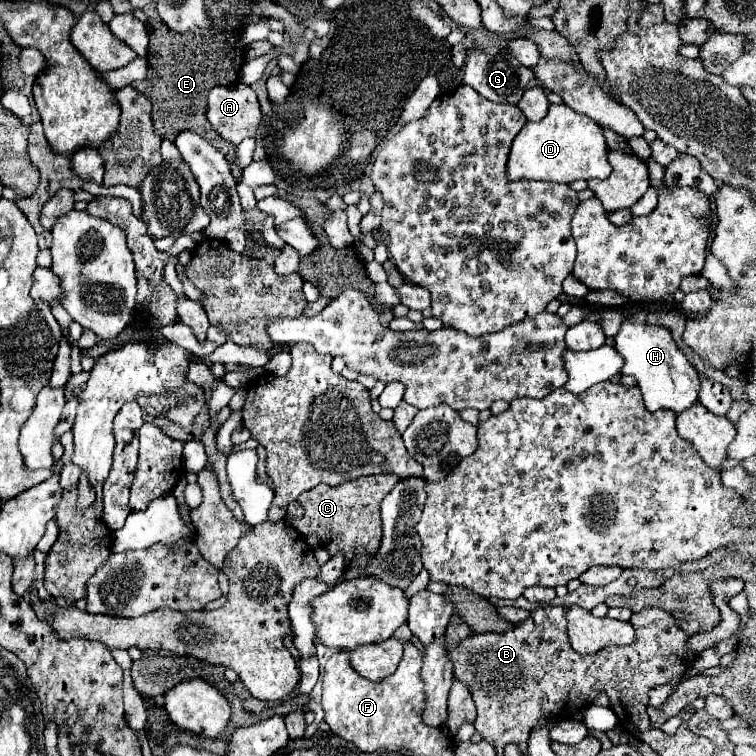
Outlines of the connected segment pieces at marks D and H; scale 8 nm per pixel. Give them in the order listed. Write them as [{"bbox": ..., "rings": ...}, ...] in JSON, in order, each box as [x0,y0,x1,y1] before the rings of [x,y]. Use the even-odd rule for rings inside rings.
[{"bbox":[506,104,612,184],"rings":[[[552,104],[540,122],[526,122],[526,126],[514,138],[506,162],[506,178],[512,182],[546,180],[562,184],[590,178],[604,180],[612,172],[606,154],[608,148],[602,128],[592,118],[574,112],[566,104]]]},{"bbox":[616,320,700,412],"rings":[[[624,320],[616,336],[616,350],[626,360],[622,374],[630,374],[638,380],[638,386],[644,396],[644,404],[650,412],[660,408],[682,412],[698,400],[698,392],[700,392],[698,370],[678,350],[676,342],[670,336],[670,330],[662,326],[648,326],[648,324],[636,324],[636,322]]]}]

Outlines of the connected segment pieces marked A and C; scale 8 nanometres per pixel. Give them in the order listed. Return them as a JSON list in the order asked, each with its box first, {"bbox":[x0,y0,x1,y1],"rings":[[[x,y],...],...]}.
[{"bbox":[206,84,262,146],"rings":[[[234,84],[210,90],[206,118],[226,142],[238,146],[244,138],[256,138],[262,112],[254,90],[246,84]]]},{"bbox":[290,474,400,580],"rings":[[[378,474],[364,476],[358,480],[350,480],[338,486],[318,484],[304,492],[298,502],[304,506],[306,514],[302,518],[294,518],[290,524],[304,536],[316,534],[322,540],[322,546],[334,556],[336,552],[346,554],[346,576],[344,580],[360,578],[366,566],[366,560],[374,556],[382,538],[382,522],[380,522],[380,502],[394,488],[400,478],[394,474]]]}]

